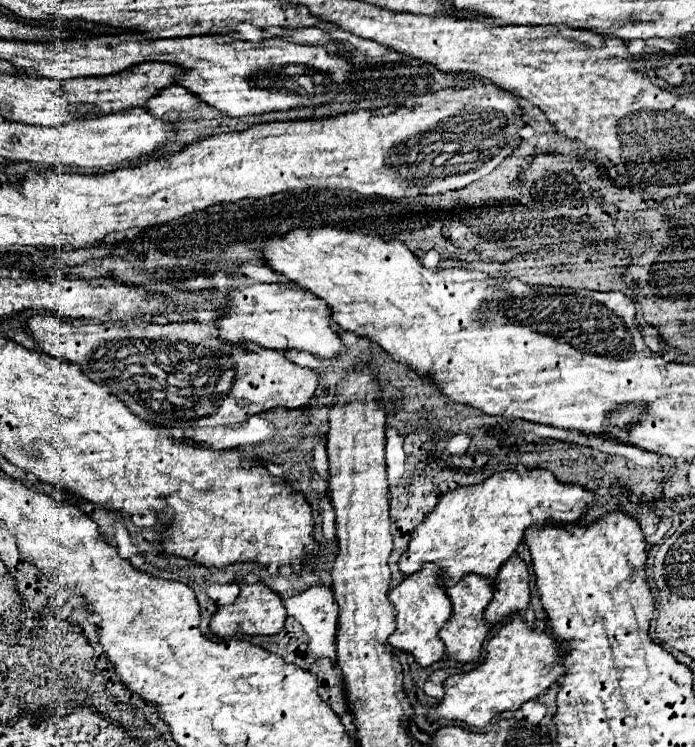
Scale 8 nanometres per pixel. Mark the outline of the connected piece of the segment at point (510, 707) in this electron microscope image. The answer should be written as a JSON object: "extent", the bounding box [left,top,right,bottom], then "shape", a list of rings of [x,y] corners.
{"extent":[429,615,565,729],"shape":[[[517,615],[487,643],[485,661],[477,669],[451,675],[443,681],[445,695],[435,707],[431,707],[429,721],[465,721],[473,729],[485,729],[495,715],[519,709],[521,703],[535,699],[555,683],[565,673],[561,655],[561,645],[553,641],[551,635],[531,629],[527,621]]]}

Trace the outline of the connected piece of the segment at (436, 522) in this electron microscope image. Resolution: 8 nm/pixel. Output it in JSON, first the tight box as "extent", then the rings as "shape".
{"extent":[399,469,595,587],"shape":[[[533,469],[527,471],[527,475],[519,475],[517,471],[495,473],[479,485],[457,487],[447,493],[413,531],[409,549],[399,559],[399,569],[405,575],[411,575],[425,563],[435,563],[441,569],[445,587],[459,583],[467,573],[493,579],[499,567],[517,551],[527,527],[551,521],[557,525],[577,523],[595,501],[595,491],[561,483],[547,469]]]}

